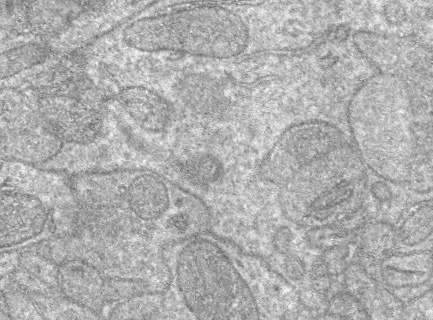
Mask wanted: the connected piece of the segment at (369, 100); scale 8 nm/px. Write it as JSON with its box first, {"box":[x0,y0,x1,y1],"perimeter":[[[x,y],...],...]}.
{"box":[349,73,415,183],"perimeter":[[[378,73],[370,78],[350,102],[349,122],[365,167],[393,182],[406,183],[415,148],[413,111],[406,83],[390,74]]]}

